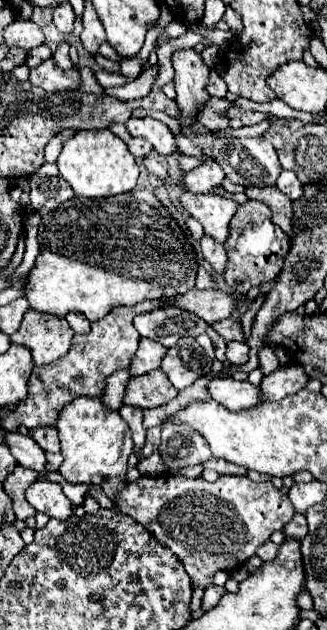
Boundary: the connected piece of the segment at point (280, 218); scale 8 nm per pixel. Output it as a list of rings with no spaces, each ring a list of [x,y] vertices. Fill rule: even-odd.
[[[247,187],[245,195],[249,199],[265,203],[273,213],[273,223],[279,225],[287,235],[291,235],[291,199],[277,191],[277,187]]]

